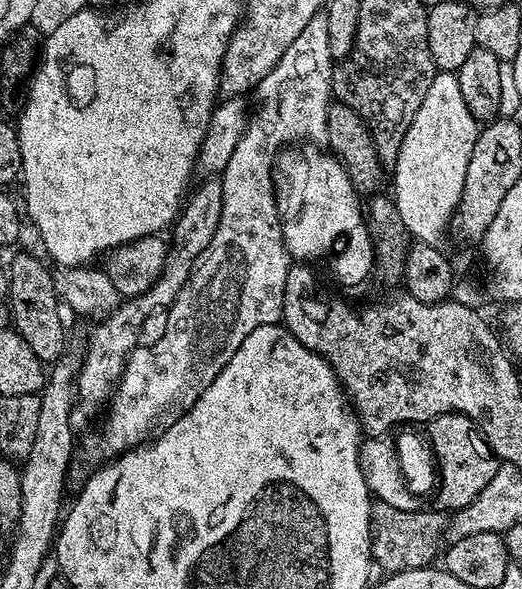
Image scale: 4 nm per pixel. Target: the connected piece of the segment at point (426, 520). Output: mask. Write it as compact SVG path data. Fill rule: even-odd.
M374 502L373 512L371 513L371 521L369 522L369 535L373 539L373 563L376 566L382 567L382 572L392 573L395 571L410 571L411 569L419 569L420 567L428 567L434 562L433 558L438 558L439 552L443 547L443 540L445 539L445 524L447 522L446 512L440 509L432 509L433 511L424 511L424 509L418 509L415 511L408 511L407 509L395 509L392 505L386 503Z

